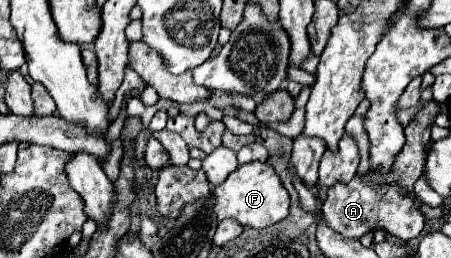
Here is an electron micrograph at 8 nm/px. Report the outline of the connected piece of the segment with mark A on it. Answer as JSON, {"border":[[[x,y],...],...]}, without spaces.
{"border":[[[356,175],[350,185],[334,185],[334,189],[328,189],[328,197],[322,205],[322,215],[334,231],[350,239],[360,239],[374,227],[382,227],[400,239],[410,241],[418,237],[424,227],[422,213],[416,209],[410,197],[402,195],[400,187],[388,183],[364,183],[360,175]]]}

